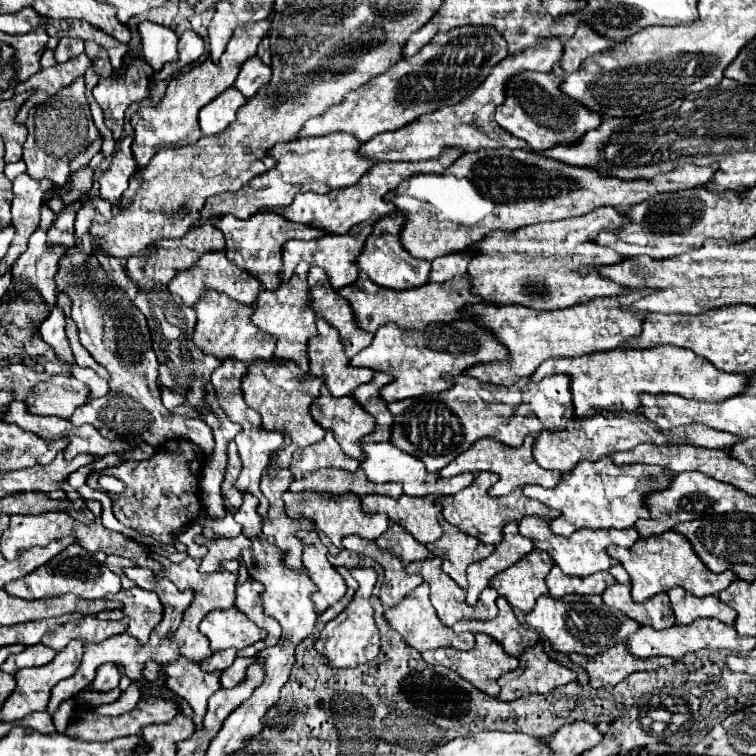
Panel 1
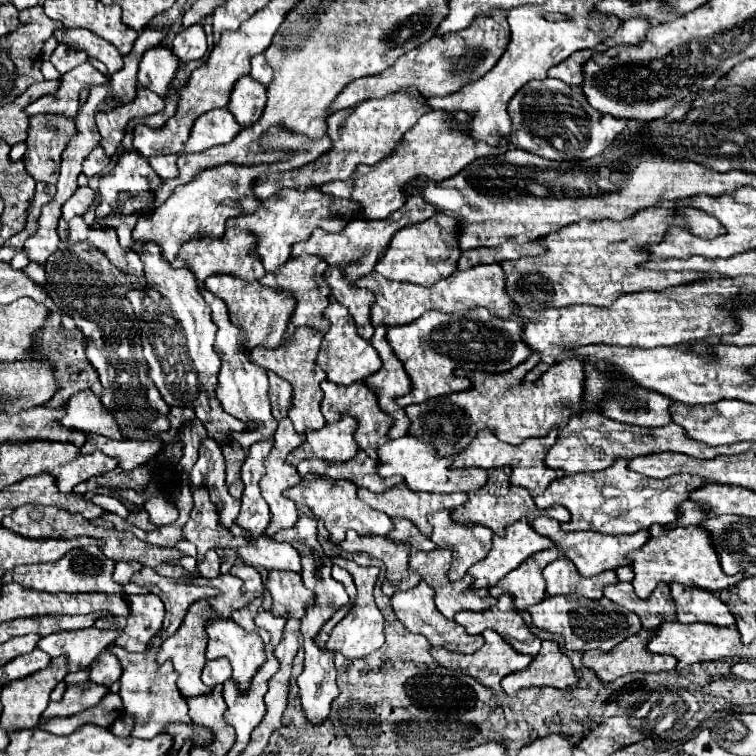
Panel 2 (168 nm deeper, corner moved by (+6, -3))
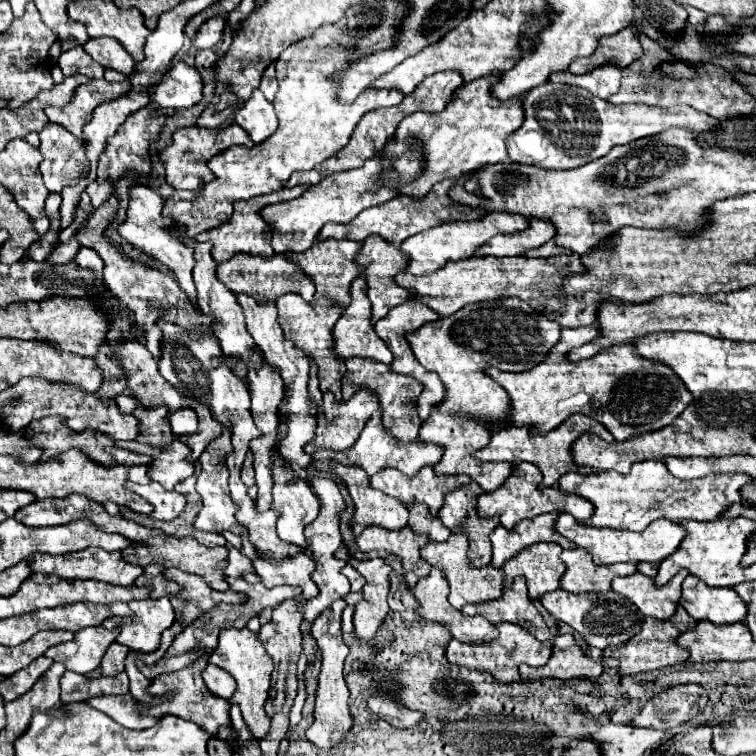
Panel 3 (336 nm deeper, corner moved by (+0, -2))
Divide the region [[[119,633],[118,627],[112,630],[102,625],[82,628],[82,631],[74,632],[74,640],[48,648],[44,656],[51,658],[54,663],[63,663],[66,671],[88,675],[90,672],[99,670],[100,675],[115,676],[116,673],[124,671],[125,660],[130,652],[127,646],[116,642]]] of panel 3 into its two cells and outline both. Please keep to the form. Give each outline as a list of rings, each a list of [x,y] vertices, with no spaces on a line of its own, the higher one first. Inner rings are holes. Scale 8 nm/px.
[[[102,625],[74,632],[74,640],[48,648],[44,656],[63,663],[66,671],[86,674],[100,669],[107,647],[116,642],[120,629],[108,630]]]
[[[117,642],[111,643],[100,664],[100,675],[115,676],[116,673],[123,672],[125,660],[130,649]]]

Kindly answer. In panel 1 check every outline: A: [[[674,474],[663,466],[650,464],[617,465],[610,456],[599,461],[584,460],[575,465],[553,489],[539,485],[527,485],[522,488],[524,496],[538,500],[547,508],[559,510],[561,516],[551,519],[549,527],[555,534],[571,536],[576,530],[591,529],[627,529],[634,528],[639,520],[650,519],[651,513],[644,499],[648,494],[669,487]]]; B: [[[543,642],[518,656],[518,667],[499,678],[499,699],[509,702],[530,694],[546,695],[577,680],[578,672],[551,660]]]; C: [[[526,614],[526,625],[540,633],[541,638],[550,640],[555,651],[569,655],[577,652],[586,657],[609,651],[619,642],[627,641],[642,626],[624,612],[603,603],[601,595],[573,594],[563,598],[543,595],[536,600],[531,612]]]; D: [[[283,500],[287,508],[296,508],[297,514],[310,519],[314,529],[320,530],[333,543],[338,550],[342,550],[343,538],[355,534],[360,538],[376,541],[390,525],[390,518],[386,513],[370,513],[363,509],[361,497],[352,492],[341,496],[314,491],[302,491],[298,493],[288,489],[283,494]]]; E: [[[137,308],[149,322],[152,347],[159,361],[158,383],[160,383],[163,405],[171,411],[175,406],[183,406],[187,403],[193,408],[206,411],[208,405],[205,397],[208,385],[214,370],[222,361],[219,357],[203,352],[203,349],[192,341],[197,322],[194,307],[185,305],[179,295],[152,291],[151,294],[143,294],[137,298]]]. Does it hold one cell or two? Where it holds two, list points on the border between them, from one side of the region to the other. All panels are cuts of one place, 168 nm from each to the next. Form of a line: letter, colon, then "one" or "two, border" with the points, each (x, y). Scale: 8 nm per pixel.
A: one
B: one
C: one
D: one
E: two, border (160, 387), (164, 386), (179, 393), (186, 402)

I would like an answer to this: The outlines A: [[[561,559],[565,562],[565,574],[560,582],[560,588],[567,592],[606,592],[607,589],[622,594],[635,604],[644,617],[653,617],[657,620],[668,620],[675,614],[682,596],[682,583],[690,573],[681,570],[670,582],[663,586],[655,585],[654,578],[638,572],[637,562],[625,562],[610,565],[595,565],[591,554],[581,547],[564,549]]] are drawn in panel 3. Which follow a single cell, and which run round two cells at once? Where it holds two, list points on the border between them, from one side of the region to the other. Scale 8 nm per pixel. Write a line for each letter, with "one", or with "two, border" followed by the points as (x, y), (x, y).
A: two, border (637, 572), (634, 571), (629, 575), (617, 576), (611, 582), (612, 588)

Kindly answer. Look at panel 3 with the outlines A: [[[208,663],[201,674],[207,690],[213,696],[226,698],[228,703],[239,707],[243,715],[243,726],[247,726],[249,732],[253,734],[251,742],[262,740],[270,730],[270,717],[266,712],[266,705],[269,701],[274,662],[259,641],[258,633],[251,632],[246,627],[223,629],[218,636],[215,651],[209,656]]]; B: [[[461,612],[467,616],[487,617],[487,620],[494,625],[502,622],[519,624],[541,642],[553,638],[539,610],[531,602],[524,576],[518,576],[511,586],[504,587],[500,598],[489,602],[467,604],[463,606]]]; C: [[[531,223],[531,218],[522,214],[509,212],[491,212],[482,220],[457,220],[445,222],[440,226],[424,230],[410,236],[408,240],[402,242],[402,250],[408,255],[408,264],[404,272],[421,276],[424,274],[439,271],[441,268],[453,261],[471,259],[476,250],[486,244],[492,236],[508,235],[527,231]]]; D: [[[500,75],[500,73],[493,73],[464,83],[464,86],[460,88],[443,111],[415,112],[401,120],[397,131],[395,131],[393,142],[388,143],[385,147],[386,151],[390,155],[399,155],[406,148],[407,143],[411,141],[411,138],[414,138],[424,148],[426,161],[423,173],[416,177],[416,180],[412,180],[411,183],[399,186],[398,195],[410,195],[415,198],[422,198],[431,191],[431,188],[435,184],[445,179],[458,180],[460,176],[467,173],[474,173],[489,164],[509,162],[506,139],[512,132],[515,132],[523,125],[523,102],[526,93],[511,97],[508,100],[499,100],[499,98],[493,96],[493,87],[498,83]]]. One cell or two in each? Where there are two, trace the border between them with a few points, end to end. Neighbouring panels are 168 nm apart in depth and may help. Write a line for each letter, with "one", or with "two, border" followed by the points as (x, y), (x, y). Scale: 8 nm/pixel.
A: two, border (209, 664), (220, 667), (234, 680), (234, 690), (228, 698)
B: one
C: one
D: one

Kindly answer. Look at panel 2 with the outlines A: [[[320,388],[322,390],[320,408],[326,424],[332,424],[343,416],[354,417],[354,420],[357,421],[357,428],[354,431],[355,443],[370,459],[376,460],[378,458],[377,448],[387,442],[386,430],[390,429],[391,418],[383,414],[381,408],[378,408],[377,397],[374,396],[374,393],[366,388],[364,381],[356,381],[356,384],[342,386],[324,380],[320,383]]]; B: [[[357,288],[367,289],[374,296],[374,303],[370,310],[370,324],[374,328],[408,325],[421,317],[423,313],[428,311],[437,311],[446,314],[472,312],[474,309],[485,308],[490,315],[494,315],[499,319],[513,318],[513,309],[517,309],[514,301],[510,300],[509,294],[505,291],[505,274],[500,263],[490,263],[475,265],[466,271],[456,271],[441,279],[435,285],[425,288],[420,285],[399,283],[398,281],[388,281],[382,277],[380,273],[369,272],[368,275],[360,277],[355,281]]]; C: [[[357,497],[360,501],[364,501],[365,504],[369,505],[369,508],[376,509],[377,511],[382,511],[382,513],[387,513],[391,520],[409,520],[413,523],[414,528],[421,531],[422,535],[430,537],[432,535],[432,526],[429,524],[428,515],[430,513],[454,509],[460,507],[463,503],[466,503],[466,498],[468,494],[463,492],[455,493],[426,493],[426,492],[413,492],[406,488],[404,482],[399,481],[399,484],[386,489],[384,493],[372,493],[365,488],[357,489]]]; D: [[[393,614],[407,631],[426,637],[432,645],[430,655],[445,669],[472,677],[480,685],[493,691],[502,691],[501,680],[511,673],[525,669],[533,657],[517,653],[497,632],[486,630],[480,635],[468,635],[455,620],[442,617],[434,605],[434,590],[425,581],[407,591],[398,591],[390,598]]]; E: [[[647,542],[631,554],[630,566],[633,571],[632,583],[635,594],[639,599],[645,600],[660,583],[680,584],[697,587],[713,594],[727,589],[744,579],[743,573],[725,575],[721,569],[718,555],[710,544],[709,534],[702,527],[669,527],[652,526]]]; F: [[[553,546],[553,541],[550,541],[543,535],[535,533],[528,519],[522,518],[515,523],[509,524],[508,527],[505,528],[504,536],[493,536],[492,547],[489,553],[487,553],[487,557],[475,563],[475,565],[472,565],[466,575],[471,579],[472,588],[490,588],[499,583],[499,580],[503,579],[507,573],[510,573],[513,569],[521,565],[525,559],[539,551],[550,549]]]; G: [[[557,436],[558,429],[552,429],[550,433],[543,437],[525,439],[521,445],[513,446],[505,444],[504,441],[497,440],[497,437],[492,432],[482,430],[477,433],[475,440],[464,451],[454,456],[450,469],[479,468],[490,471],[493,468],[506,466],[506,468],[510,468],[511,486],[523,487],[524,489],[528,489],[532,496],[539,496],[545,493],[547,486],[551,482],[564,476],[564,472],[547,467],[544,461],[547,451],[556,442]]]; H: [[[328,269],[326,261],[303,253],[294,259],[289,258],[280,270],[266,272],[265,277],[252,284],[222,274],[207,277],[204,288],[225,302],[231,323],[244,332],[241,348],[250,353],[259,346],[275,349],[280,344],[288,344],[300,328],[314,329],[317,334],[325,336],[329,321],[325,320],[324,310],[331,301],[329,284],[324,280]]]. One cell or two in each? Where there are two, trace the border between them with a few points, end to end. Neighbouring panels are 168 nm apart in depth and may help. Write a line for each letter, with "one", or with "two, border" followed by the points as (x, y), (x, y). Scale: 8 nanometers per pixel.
A: one
B: one
C: one
D: two, border (482, 634), (483, 643), (470, 654), (449, 650), (444, 646), (432, 646)
E: one
F: one
G: one
H: two, border (257, 281), (264, 287), (287, 291), (293, 298), (292, 312), (281, 337), (282, 343)

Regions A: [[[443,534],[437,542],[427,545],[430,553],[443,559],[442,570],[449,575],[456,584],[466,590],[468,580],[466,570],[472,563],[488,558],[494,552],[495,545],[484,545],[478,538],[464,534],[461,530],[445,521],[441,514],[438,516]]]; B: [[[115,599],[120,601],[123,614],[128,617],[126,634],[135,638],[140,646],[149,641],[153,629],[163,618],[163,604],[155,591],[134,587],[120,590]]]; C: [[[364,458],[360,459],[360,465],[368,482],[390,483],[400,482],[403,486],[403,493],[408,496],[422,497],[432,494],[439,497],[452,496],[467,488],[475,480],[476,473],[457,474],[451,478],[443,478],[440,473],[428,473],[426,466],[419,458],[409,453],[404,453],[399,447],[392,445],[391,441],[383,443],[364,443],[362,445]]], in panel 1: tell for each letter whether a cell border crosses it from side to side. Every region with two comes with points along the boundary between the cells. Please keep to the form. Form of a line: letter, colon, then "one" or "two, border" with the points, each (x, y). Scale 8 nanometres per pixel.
A: one
B: one
C: one

